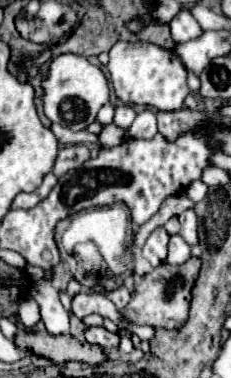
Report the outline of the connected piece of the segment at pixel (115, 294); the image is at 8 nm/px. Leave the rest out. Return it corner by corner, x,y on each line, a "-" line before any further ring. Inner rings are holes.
97,287
97,291
103,293
103,295
107,295
107,297
117,305
119,311
123,311
123,309
129,305
129,301
131,301
131,293
127,291
127,287
119,287
119,289
111,291
111,293
105,293
101,287

